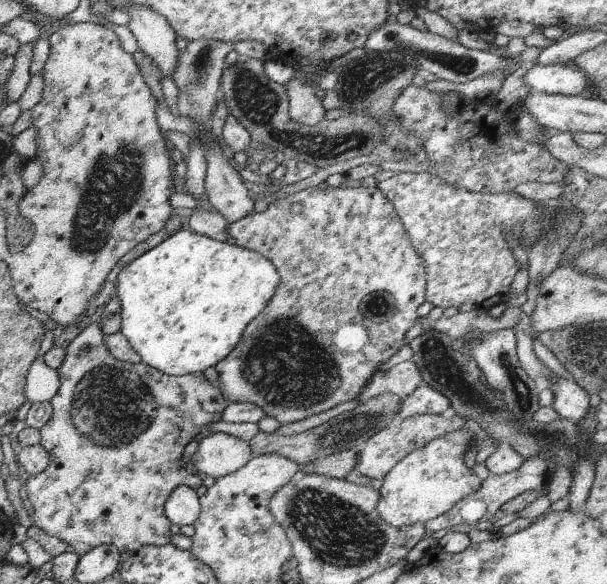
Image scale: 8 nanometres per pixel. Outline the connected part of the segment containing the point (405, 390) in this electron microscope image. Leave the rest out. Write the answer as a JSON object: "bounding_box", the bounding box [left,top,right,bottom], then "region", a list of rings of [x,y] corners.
{"bounding_box":[354,359,423,400],"region":[[[411,359],[402,362],[388,371],[377,371],[372,376],[368,375],[363,389],[354,399],[370,400],[385,392],[401,395],[406,398],[423,383],[421,372],[417,364]]]}

